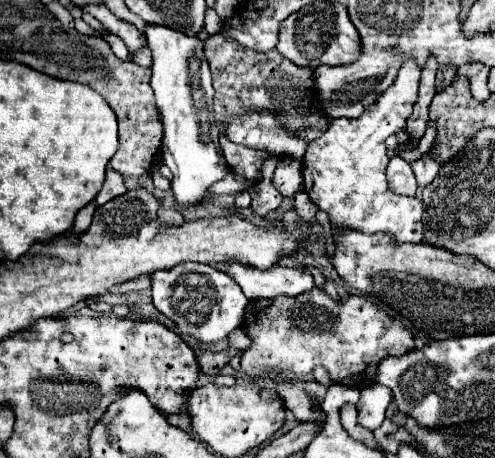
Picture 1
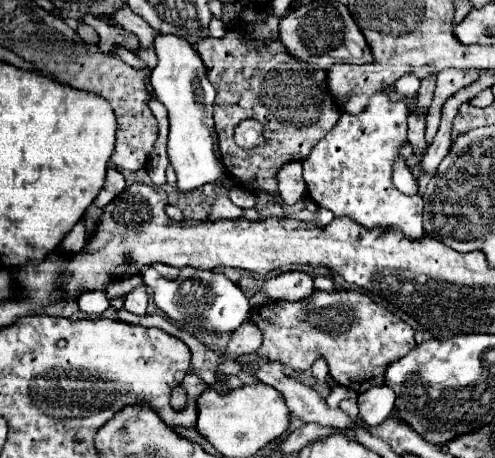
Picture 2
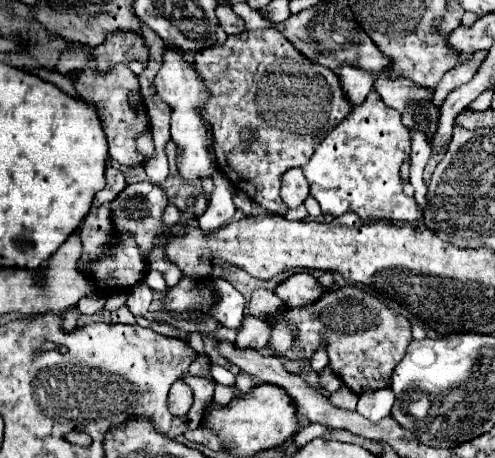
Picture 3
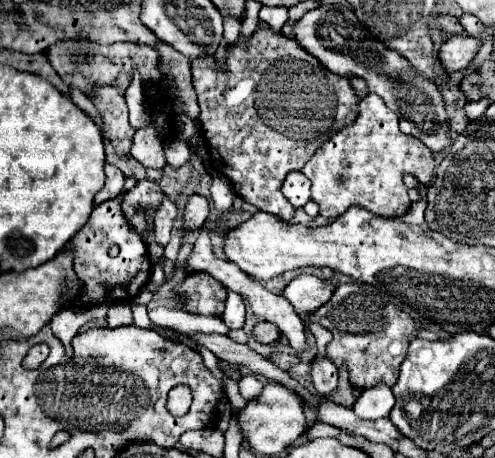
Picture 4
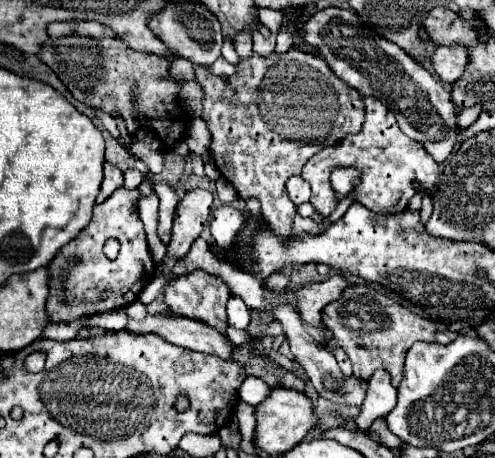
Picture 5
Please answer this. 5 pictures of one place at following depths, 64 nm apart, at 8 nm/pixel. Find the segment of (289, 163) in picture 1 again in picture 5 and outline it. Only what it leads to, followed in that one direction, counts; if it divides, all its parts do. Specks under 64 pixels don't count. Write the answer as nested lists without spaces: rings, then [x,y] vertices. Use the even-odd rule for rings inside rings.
[[[292,176],[288,182],[286,182],[286,190],[288,190],[288,196],[290,200],[300,206],[304,202],[310,200],[310,184],[302,178],[302,176]]]

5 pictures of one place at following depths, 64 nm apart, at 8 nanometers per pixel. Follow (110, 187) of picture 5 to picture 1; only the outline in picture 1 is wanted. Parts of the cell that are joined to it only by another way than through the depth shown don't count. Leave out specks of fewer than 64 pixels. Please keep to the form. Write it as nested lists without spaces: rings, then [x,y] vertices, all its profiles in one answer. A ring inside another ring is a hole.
[[[108,168],[108,170],[106,170],[104,186],[102,186],[102,190],[98,192],[98,196],[96,196],[96,202],[98,202],[98,204],[106,204],[108,200],[112,200],[112,198],[116,198],[116,196],[122,196],[124,192],[126,192],[126,186],[124,186],[122,176],[120,176],[116,170]]]

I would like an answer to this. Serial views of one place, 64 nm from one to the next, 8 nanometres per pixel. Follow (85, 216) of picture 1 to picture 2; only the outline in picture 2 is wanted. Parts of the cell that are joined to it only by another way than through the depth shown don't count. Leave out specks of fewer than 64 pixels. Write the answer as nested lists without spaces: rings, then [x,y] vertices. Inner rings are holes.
[[[82,218],[68,232],[68,236],[62,240],[62,244],[58,248],[64,248],[64,252],[78,252],[84,246],[84,240],[86,240],[86,218]]]

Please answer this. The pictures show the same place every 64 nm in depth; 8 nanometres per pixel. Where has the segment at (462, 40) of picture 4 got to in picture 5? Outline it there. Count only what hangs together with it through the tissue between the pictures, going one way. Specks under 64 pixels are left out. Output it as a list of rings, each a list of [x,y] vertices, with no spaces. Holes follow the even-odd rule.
[[[438,46],[432,56],[432,64],[442,80],[454,82],[468,66],[468,46]]]

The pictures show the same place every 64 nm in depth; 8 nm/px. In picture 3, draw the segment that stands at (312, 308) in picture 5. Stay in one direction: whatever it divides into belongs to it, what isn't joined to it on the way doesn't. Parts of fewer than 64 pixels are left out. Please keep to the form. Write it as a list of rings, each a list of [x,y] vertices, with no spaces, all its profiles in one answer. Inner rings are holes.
[[[296,272],[274,288],[274,294],[286,306],[310,304],[310,302],[318,300],[318,296],[322,296],[322,292],[324,290],[316,284],[316,278],[312,274],[306,274],[306,272]],[[318,348],[318,352],[316,352],[316,354],[312,356],[312,360],[310,360],[310,366],[312,366],[314,372],[322,372],[322,368],[328,366],[328,356],[326,356],[324,348]]]

